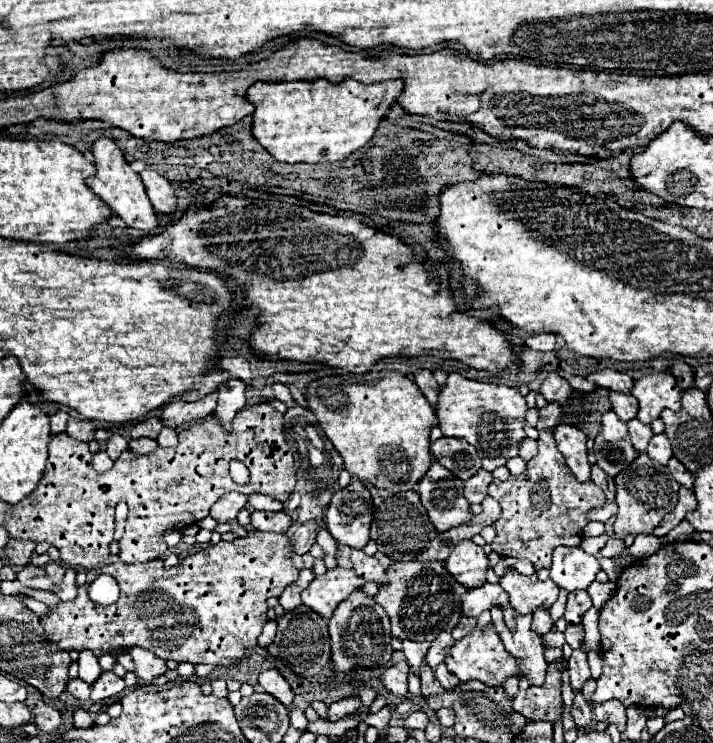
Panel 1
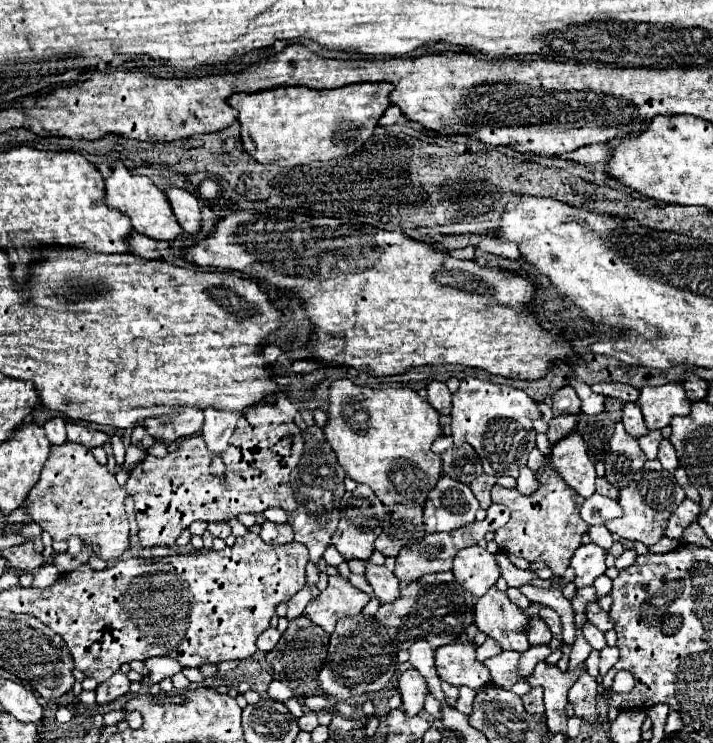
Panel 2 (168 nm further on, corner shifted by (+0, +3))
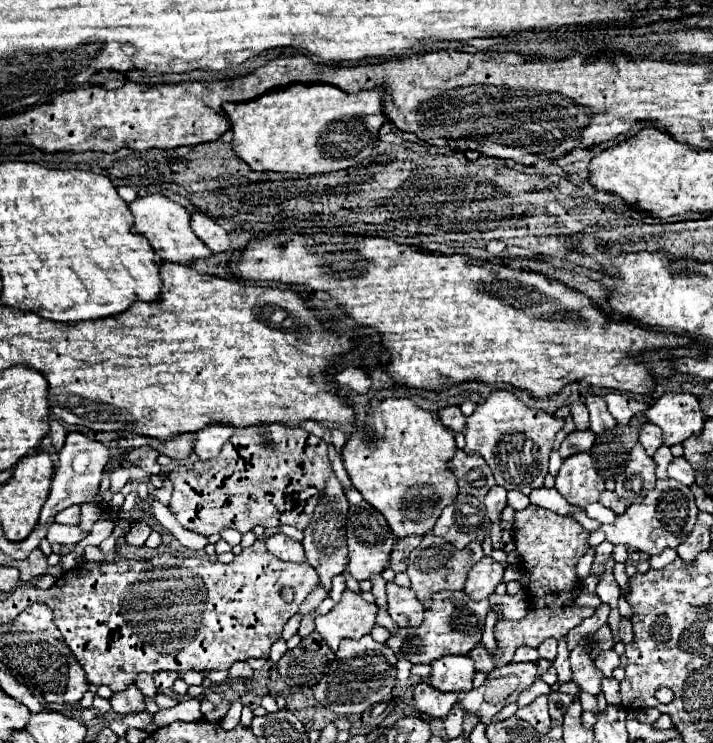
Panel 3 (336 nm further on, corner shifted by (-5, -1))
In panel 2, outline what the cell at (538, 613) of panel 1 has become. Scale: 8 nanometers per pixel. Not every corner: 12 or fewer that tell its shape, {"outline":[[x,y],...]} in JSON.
{"outline":[[536,618],[530,620],[530,644],[550,644],[552,636],[546,624]]}

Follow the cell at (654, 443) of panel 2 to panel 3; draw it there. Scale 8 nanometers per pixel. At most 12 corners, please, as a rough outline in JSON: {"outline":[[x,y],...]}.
{"outline":[[667,444],[655,452],[655,474],[657,478],[667,478],[667,464],[673,454]]}

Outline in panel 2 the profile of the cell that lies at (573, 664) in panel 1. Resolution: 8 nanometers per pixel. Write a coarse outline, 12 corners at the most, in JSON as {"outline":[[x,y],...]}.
{"outline":[[582,672],[570,688],[574,716],[600,726],[610,722],[596,708],[598,684]]}

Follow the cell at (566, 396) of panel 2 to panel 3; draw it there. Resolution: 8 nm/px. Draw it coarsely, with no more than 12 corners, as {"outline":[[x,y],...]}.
{"outline":[[583,402],[571,404],[577,428],[589,428],[589,412]]}

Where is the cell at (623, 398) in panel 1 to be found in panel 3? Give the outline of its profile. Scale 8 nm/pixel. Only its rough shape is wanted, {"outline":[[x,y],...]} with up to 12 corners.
{"outline":[[645,422],[639,432],[639,442],[653,456],[659,448],[661,430]]}

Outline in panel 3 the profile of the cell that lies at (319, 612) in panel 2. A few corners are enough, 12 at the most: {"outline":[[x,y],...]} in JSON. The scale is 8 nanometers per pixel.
{"outline":[[345,590],[315,630],[337,652],[341,638],[375,626],[377,606]]}

